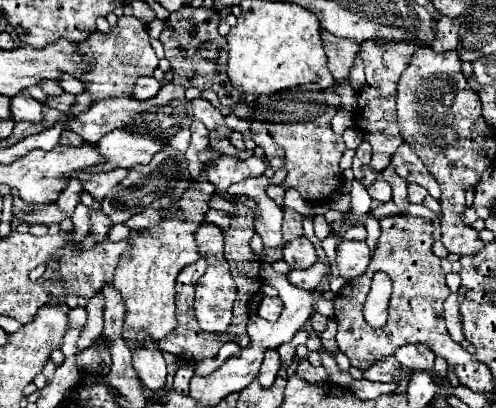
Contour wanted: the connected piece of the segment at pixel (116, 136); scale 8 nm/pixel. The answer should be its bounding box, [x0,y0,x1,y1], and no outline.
[82,129,162,173]

